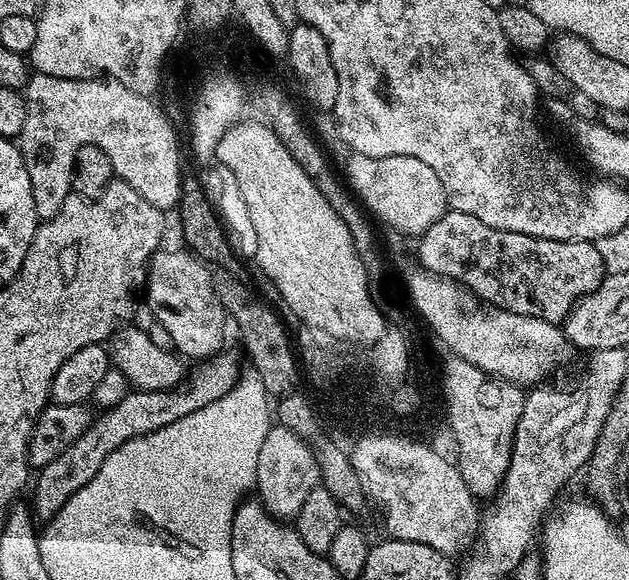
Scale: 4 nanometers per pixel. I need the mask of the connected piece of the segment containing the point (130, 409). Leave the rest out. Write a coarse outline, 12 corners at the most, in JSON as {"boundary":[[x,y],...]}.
{"boundary":[[219,352],[184,389],[131,389],[37,471],[45,524],[128,440],[228,396],[240,369]]}

